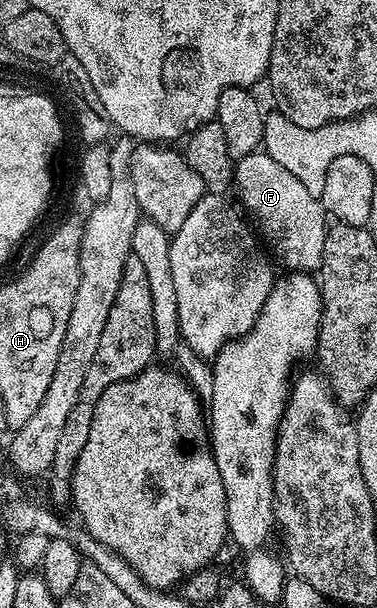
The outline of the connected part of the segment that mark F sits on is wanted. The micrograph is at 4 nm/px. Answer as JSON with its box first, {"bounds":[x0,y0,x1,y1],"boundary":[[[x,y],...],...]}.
{"bounds":[234,151,328,272],"boundary":[[[265,151],[250,153],[237,160],[234,170],[234,189],[238,191],[239,204],[244,205],[243,210],[251,219],[257,234],[265,243],[265,246],[285,263],[286,269],[293,272],[317,272],[323,261],[324,239],[328,228],[328,214],[322,206],[319,198],[309,194],[305,190],[304,183],[291,175],[283,166],[267,155]]]}

